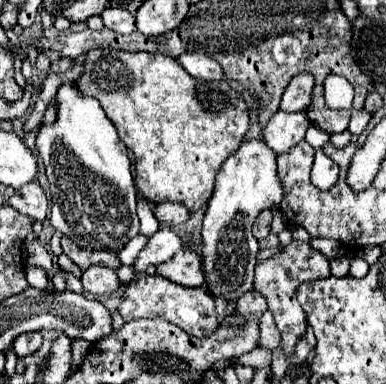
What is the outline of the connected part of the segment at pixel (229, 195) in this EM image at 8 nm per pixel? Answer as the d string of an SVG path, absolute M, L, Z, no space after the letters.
M264 138L244 140L240 148L222 164L204 216L202 270L212 296L224 302L236 302L242 294L252 290L258 254L258 240L252 236L252 226L262 210L276 210L280 202L282 180L278 180L276 172L276 152L266 146Z

